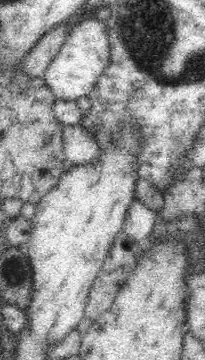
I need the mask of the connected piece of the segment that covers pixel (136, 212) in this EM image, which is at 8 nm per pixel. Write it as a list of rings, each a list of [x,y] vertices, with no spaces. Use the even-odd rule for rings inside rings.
[[[134,198],[127,207],[127,214],[123,221],[123,230],[138,242],[148,238],[156,225],[157,212]]]

